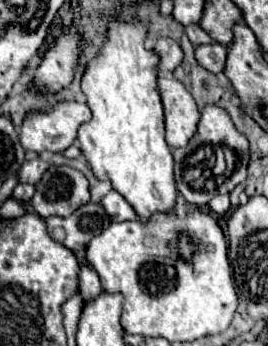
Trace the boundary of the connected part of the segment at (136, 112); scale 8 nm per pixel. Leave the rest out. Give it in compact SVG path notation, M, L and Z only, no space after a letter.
M111 20L109 24L109 42L101 48L97 58L87 66L83 74L81 90L87 96L87 104L93 112L93 118L79 126L79 148L87 158L93 174L99 180L107 180L113 188L135 208L139 220L151 220L155 212L173 212L177 204L177 184L173 172L173 154L165 142L163 126L163 104L157 90L157 72L155 66L159 56L153 50L145 50L145 24L125 24Z

